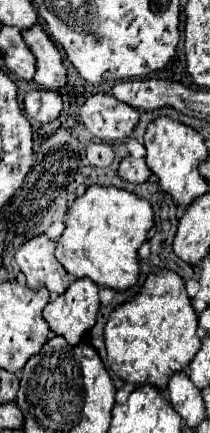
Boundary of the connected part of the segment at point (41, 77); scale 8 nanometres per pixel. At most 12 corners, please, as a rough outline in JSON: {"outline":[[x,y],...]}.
{"outline":[[38,24],[22,32],[36,56],[36,84],[58,90],[66,66],[58,46]]}

